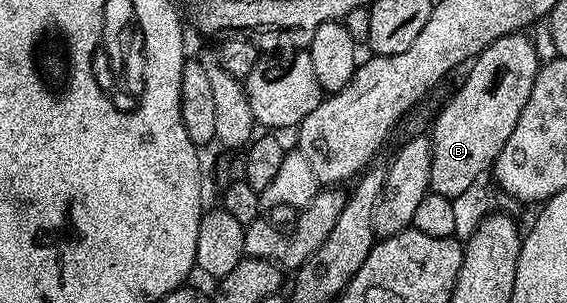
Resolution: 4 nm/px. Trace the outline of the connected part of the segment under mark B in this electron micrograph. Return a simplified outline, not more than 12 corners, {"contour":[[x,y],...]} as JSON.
{"contour":[[528,34],[472,60],[431,134],[432,194],[479,183],[539,70]]}

